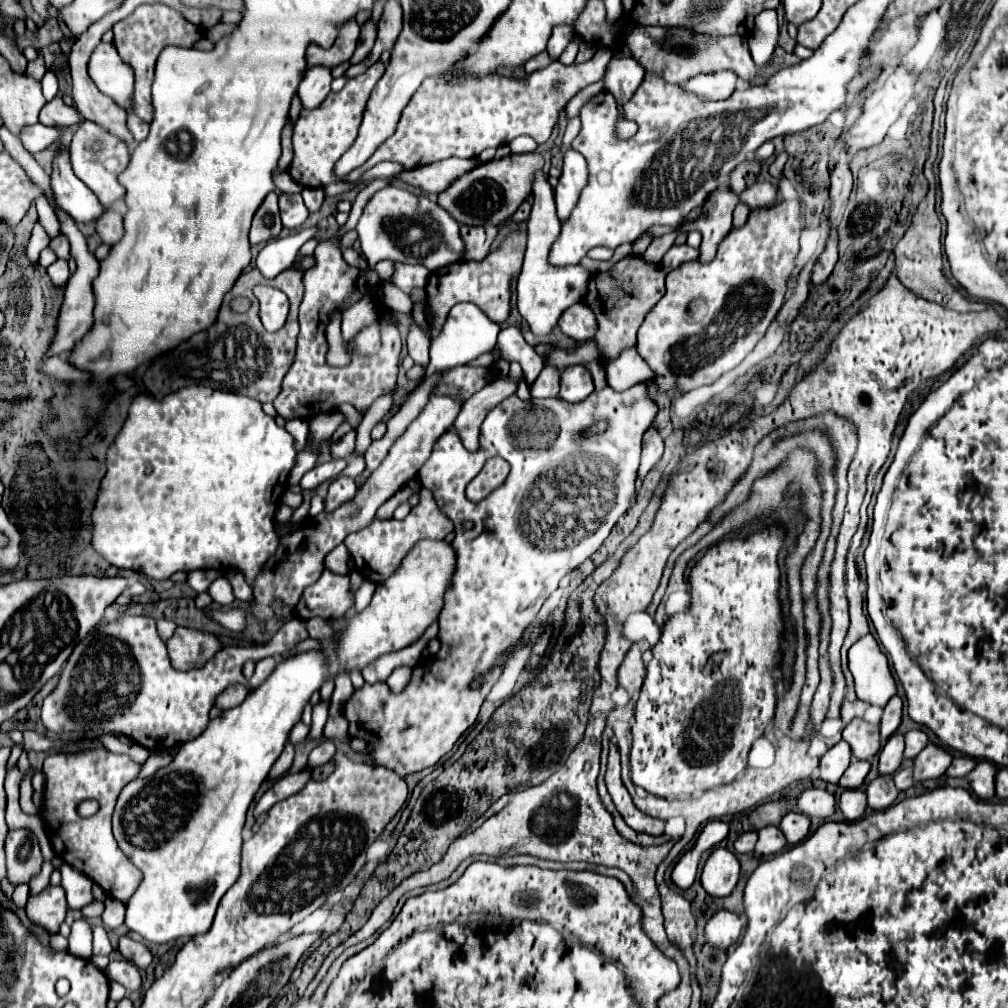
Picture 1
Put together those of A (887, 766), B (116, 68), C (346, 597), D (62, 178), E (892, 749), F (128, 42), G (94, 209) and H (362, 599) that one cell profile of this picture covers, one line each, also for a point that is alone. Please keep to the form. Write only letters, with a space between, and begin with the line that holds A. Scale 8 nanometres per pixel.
A E
B
C
D G
F
H

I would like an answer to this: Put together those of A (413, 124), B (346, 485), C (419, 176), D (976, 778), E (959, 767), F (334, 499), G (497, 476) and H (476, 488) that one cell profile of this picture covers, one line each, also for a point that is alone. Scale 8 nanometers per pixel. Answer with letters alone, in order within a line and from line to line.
A
B F
C
D
E
G H

